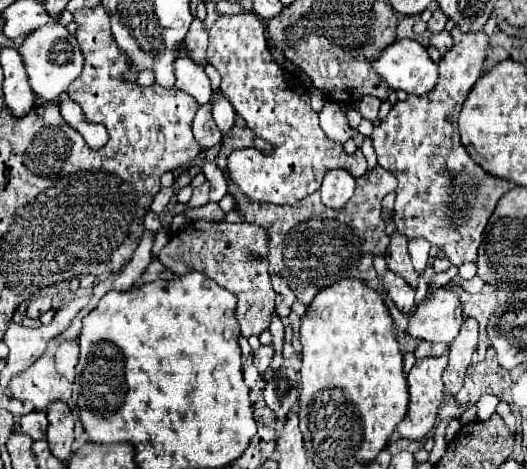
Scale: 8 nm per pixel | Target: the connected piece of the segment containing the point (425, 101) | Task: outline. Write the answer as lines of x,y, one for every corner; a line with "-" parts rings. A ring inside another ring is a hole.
454,28
452,38
454,48
446,52
438,62
440,78
434,92
426,96
408,96
404,102
392,106
390,114
380,122
380,126
374,128
370,138
378,154
378,164
398,178
396,204
392,216
396,230
408,240
426,238
432,246
442,248
446,258
450,258
454,266
462,266
464,262
476,262
478,246
482,242
482,232
488,224
488,218
492,216
496,202
502,198
502,194
510,190
510,184
502,178
486,174
478,164
474,164
468,152
464,150
458,134
458,114
464,104
464,98
470,94
472,86
482,74
488,50
488,36
484,32
462,34
458,28

